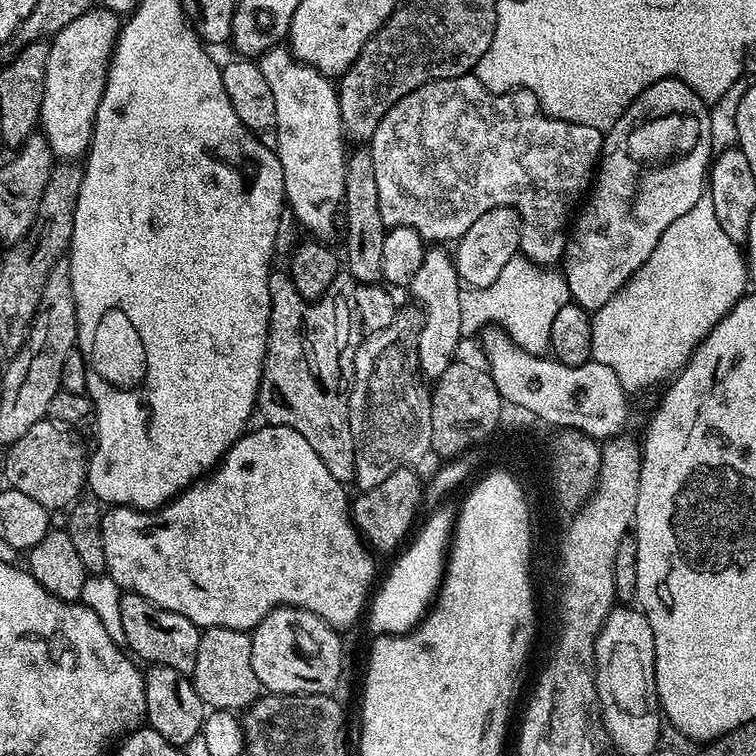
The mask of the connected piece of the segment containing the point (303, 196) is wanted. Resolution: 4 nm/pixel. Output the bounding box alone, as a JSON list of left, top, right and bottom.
[258,46,346,238]

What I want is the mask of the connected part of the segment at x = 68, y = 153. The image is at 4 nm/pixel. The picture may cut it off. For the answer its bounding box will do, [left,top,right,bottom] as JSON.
[38,6,121,161]

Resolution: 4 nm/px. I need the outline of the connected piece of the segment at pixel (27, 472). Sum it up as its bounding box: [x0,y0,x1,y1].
[4,418,89,509]

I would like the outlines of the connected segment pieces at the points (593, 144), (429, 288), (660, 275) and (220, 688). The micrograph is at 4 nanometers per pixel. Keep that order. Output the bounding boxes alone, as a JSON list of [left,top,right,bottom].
[[372,74,605,266],[410,246,462,382],[592,194,749,392],[190,628,262,710]]

